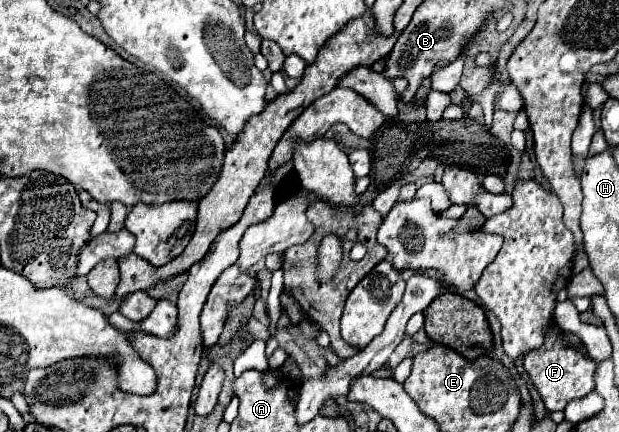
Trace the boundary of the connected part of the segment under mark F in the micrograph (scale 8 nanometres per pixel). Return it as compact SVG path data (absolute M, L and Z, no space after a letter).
M553 323L551 327L545 329L543 345L525 355L525 369L531 375L531 381L537 387L547 411L563 411L569 401L581 399L595 389L593 375L595 375L597 363L587 355L583 355L581 351L577 351L575 347L567 345L561 333L563 331Z

